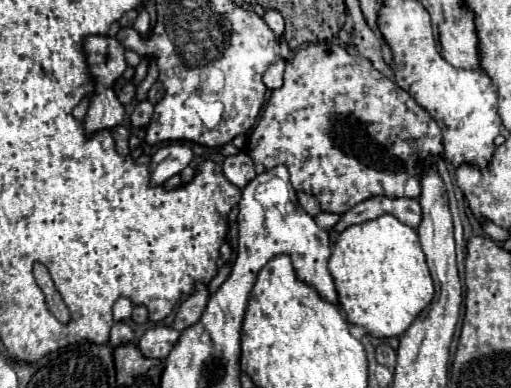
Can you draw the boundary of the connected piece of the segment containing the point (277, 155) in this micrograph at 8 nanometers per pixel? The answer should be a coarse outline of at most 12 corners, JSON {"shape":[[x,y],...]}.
{"shape":[[360,55],[286,61],[246,153],[346,213],[420,195],[430,115]]}

